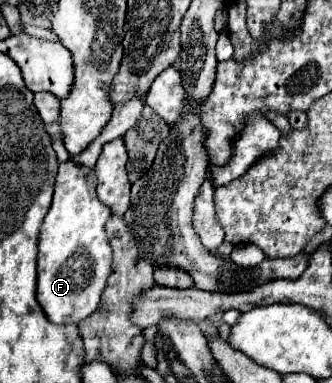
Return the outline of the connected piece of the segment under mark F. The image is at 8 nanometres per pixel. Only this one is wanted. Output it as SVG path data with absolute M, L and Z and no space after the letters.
M72 159L60 163L52 207L40 227L38 289L36 297L52 323L80 323L100 303L112 267L112 247L106 235L106 221L112 211L98 201L94 169L80 167Z

